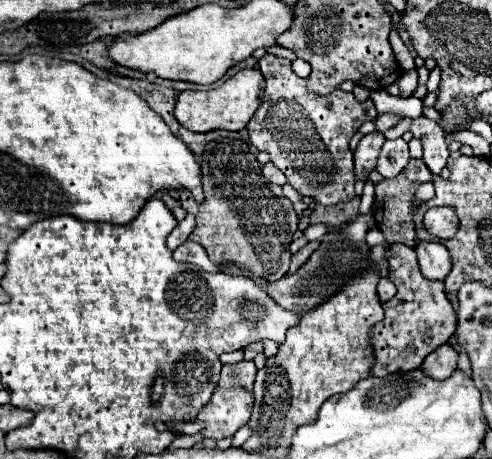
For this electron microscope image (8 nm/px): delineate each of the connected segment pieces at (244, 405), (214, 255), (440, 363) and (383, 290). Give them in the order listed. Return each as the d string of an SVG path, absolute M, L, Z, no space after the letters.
M243 386L213 390L211 400L199 410L191 422L201 422L201 434L209 438L233 436L243 424L249 422L253 408L253 394Z
M219 138L219 140L209 142L201 156L201 174L203 174L203 192L205 192L203 202L197 202L189 190L179 190L181 206L197 218L197 226L189 238L201 244L207 250L209 258L215 260L217 264L235 260L241 264L247 264L251 272L255 272L257 276L263 276L267 282L279 280L287 272L289 262L291 262L289 244L297 230L299 218L293 210L293 204L283 196L281 188L271 186L263 178L261 166L257 158L251 154L249 144L243 140L235 140L235 138Z
M443 344L425 358L423 370L431 378L443 380L443 378L451 376L451 372L457 368L457 358L459 358L459 352L451 344Z
M381 278L381 280L379 280L379 284L377 284L377 296L379 296L379 302L391 300L391 298L395 296L395 292L397 292L397 288L395 288L395 284L393 284L389 278Z

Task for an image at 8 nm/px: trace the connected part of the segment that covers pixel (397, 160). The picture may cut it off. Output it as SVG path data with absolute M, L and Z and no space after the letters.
M403 138L385 140L375 170L385 178L393 178L407 166L407 162L409 162L407 142Z

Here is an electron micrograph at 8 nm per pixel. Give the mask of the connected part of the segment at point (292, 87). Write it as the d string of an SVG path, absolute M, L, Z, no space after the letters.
M265 54L259 60L259 70L267 86L259 110L247 124L249 144L267 152L271 162L301 196L309 196L323 206L351 200L355 196L355 170L349 140L359 130L361 122L375 120L377 110L373 100L359 102L351 92L339 88L325 96L307 94L303 78L291 70L291 60L273 54Z

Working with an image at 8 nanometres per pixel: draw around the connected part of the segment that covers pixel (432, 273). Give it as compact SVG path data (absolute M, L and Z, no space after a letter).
M419 242L415 246L417 260L421 274L431 280L443 280L447 276L447 270L451 270L449 252L439 242Z

